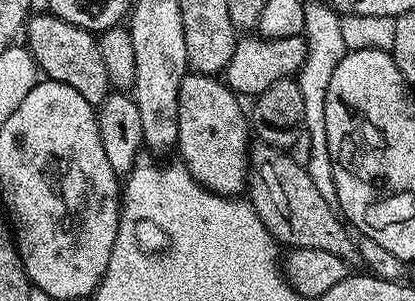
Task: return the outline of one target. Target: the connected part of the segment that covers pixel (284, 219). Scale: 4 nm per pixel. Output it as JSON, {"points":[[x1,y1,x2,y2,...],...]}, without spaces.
{"points":[[260,141,250,147,251,171,247,175,245,190,248,195,251,193,251,207,276,243,296,250,317,248,321,252,330,252,342,262,354,263,357,251,352,231,341,221,336,207,325,204,321,192,317,192,313,180,309,180,306,165,300,159,298,162,297,159,290,158,291,156,288,151,278,150]]}

